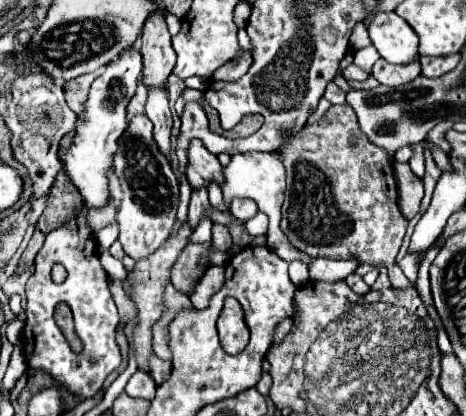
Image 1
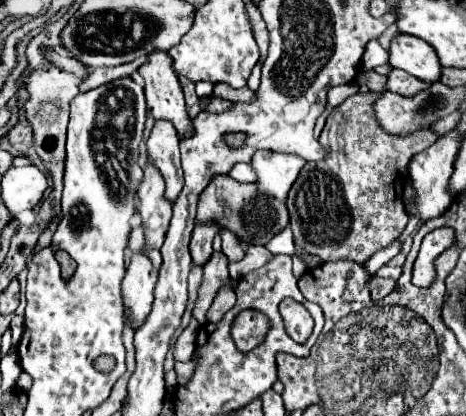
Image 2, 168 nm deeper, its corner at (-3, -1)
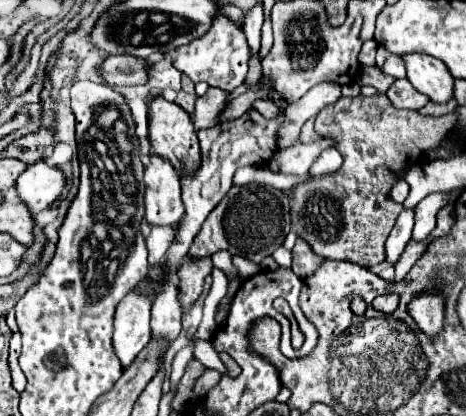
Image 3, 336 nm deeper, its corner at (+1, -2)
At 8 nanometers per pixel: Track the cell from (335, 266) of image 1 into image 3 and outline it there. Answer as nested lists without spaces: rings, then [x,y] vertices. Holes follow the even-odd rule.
[[[431,194],[417,204],[415,210],[415,228],[413,238],[425,240],[435,228],[435,214],[447,204],[447,194]]]

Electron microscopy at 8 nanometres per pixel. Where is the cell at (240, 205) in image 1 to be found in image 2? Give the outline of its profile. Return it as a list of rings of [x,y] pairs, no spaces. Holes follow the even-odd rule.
[[[223,175],[223,177],[215,177],[213,183],[209,183],[207,191],[203,191],[195,221],[201,225],[215,221],[221,229],[229,229],[231,233],[235,233],[235,237],[241,243],[267,245],[281,229],[287,227],[289,213],[285,203],[273,199],[271,195],[259,193],[253,183],[237,183],[229,175]]]

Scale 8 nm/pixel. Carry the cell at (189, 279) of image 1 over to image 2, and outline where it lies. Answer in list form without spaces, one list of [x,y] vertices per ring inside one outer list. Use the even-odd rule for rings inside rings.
[[[213,253],[213,259],[209,259],[209,263],[203,267],[203,271],[205,271],[205,275],[203,275],[203,283],[199,289],[199,299],[193,309],[193,317],[199,321],[199,325],[205,325],[205,313],[211,307],[211,303],[221,287],[231,285],[233,291],[237,289],[237,281],[229,277],[227,257],[223,253]]]

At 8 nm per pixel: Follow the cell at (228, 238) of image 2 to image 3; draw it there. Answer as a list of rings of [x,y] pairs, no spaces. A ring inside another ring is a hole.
[[[233,256],[233,266],[237,268],[237,272],[239,272],[241,278],[251,278],[251,276],[255,276],[255,274],[261,272],[259,264],[251,264],[251,260],[247,260],[243,256]]]

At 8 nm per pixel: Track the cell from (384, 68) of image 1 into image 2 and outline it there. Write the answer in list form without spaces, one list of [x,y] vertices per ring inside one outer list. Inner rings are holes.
[[[393,69],[387,77],[387,89],[391,93],[403,95],[403,97],[415,97],[417,93],[429,89],[429,83],[423,83],[423,81],[411,77],[409,73],[401,71],[401,69]]]

